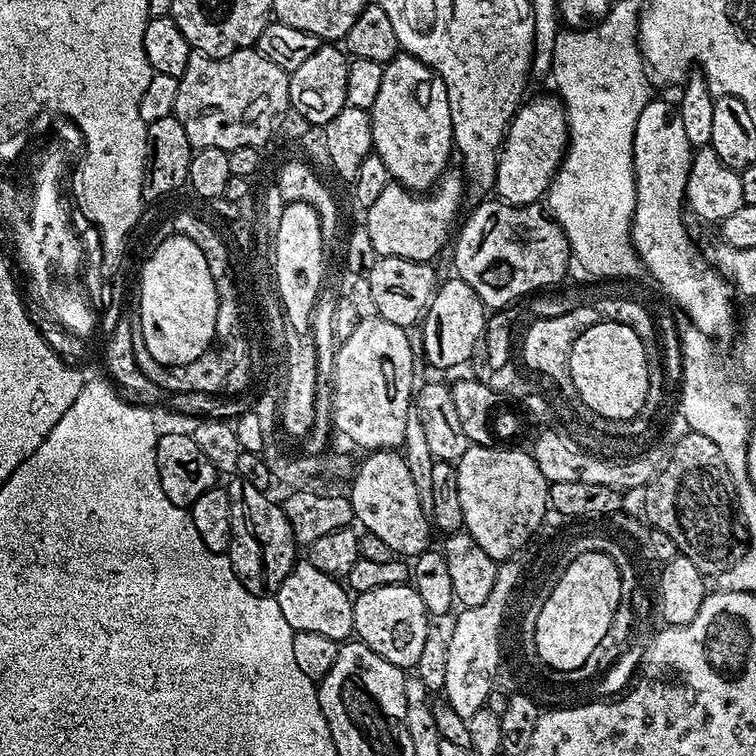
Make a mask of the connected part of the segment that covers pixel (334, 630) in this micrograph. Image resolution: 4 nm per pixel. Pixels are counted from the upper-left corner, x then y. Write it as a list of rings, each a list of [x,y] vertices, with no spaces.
[[[297,564],[290,574],[286,574],[275,598],[276,605],[282,609],[282,615],[286,617],[286,622],[290,622],[293,632],[310,631],[337,642],[347,641],[353,635],[353,597],[349,589],[337,577],[322,574],[317,567]]]

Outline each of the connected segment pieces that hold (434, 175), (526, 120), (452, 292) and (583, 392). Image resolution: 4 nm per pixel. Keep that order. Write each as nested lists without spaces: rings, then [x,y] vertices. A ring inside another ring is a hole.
[[[398,54],[389,64],[384,65],[382,87],[378,90],[378,98],[374,101],[370,115],[374,155],[386,162],[386,170],[390,170],[393,181],[413,194],[427,193],[444,175],[449,167],[448,159],[454,156],[450,102],[446,98],[446,85],[442,78],[438,78],[436,72],[418,58]]]
[[[552,94],[525,99],[513,114],[498,153],[495,195],[506,204],[537,203],[552,185],[567,150],[568,116],[564,105]]]
[[[451,278],[439,285],[428,303],[428,310],[422,317],[424,334],[423,359],[426,358],[436,368],[456,368],[472,356],[472,351],[481,343],[485,335],[486,306],[474,294],[465,280]]]
[[[601,319],[590,330],[582,330],[570,350],[570,378],[578,395],[586,406],[601,415],[602,418],[611,420],[632,420],[642,410],[647,394],[647,366],[646,350],[642,350],[642,342],[630,326],[619,324],[613,320]]]

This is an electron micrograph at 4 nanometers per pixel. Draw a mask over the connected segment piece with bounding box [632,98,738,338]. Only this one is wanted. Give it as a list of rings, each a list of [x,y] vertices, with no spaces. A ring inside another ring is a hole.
[[[649,99],[647,106],[642,110],[636,123],[634,134],[634,174],[636,175],[636,209],[632,215],[632,244],[636,247],[636,253],[640,255],[640,261],[644,264],[647,275],[652,275],[660,283],[660,288],[669,296],[671,303],[698,330],[702,330],[708,336],[719,338],[728,336],[732,327],[737,327],[736,308],[732,305],[734,288],[729,280],[711,266],[707,255],[696,249],[688,228],[684,225],[686,217],[686,201],[684,191],[688,181],[688,167],[692,164],[694,149],[690,138],[686,138],[686,130],[682,126],[682,118],[675,107],[672,108],[664,100]],[[660,168],[680,168],[671,176],[664,172],[660,176]]]

